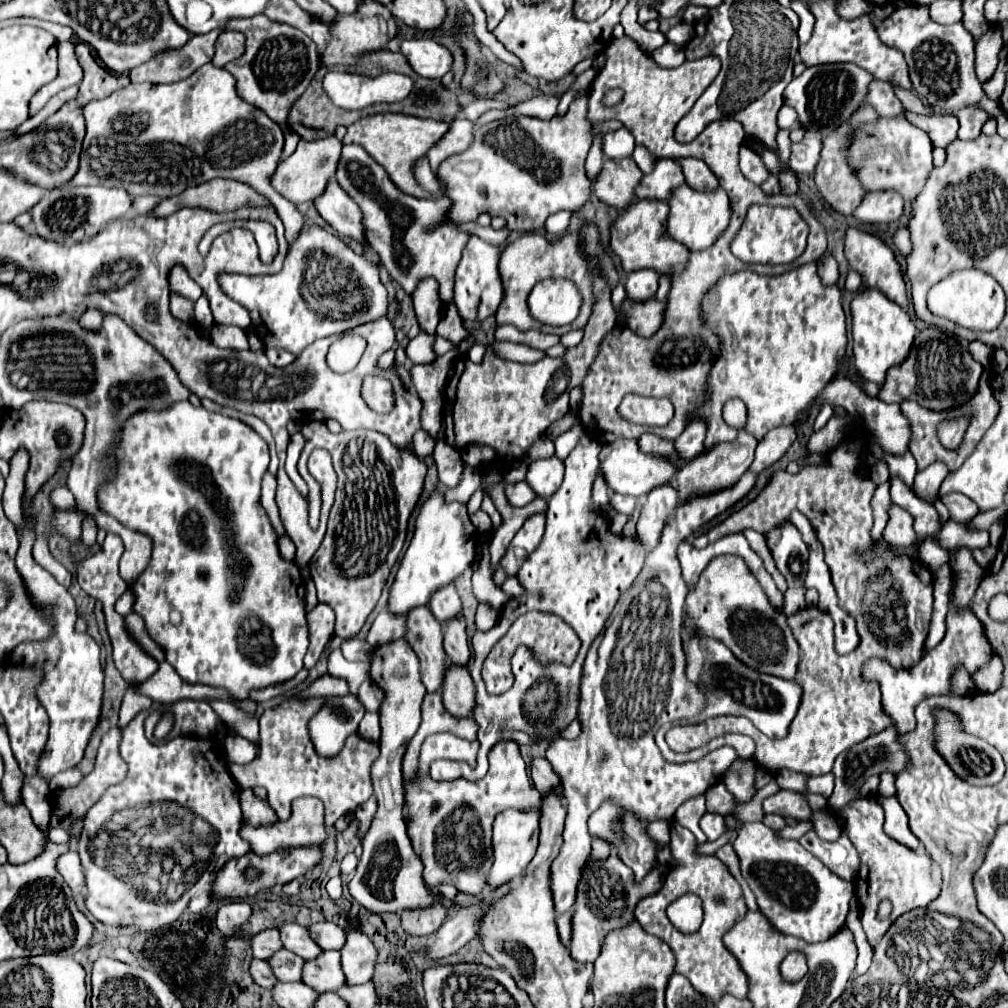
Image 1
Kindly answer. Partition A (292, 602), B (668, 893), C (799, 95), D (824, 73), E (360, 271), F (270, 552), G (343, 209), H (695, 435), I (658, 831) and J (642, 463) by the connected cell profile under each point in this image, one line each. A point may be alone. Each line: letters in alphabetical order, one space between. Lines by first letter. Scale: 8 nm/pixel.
A F
B
C D
E
G
H
I
J

